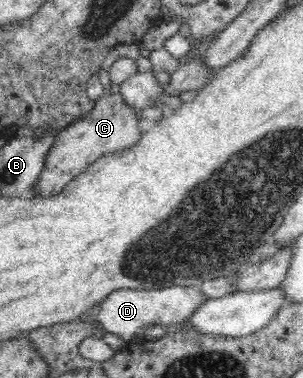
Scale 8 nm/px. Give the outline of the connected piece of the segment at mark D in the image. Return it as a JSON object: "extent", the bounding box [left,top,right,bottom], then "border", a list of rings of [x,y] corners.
{"extent":[96,286,210,343],"border":[[[172,286],[149,290],[119,289],[108,294],[100,303],[96,319],[108,333],[120,336],[127,343],[143,327],[160,325],[169,330],[180,329],[180,325],[188,321],[206,301],[210,301],[210,298],[198,286]]]}

